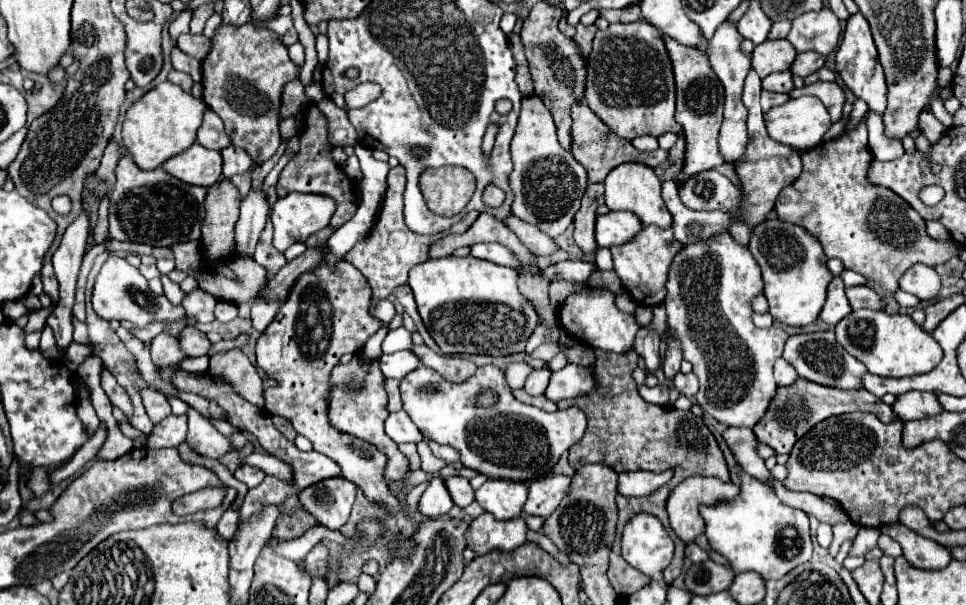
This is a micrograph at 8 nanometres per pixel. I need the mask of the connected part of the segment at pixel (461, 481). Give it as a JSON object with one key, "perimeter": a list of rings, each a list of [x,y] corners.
{"perimeter":[[[447,476],[443,478],[447,490],[449,490],[449,496],[455,500],[457,506],[465,508],[473,502],[473,488],[469,486],[469,480],[467,478],[461,478],[461,476]]]}

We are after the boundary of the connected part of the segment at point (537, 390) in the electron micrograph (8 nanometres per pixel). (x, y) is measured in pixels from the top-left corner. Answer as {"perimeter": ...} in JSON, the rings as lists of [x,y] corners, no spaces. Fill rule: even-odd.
{"perimeter":[[[535,368],[525,380],[525,392],[531,394],[531,396],[543,394],[547,384],[549,384],[549,376],[551,376],[549,368]]]}

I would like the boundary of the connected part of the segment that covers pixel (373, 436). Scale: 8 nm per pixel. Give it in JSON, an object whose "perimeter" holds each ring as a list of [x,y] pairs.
{"perimeter":[[[379,360],[369,362],[369,374],[365,376],[363,384],[359,388],[349,388],[349,384],[339,384],[333,388],[331,396],[331,408],[329,408],[329,420],[333,420],[333,426],[341,428],[341,432],[349,432],[361,440],[369,440],[375,444],[381,452],[387,454],[389,464],[385,468],[387,480],[403,480],[409,472],[409,460],[399,450],[399,446],[385,434],[385,420],[387,420],[387,392],[385,392],[385,376],[379,370]]]}

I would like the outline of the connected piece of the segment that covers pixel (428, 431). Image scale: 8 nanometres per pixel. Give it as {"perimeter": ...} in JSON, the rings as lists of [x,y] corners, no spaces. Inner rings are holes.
{"perimeter":[[[421,366],[401,380],[401,400],[403,410],[427,440],[453,446],[461,454],[461,464],[465,468],[485,474],[487,478],[511,482],[531,482],[551,474],[563,450],[577,444],[587,426],[585,414],[577,406],[549,414],[519,402],[497,366],[481,366],[475,376],[461,384],[451,384],[431,368]],[[423,384],[437,384],[439,390],[425,394],[421,392]],[[485,388],[499,392],[495,408],[475,408],[475,394]]]}

